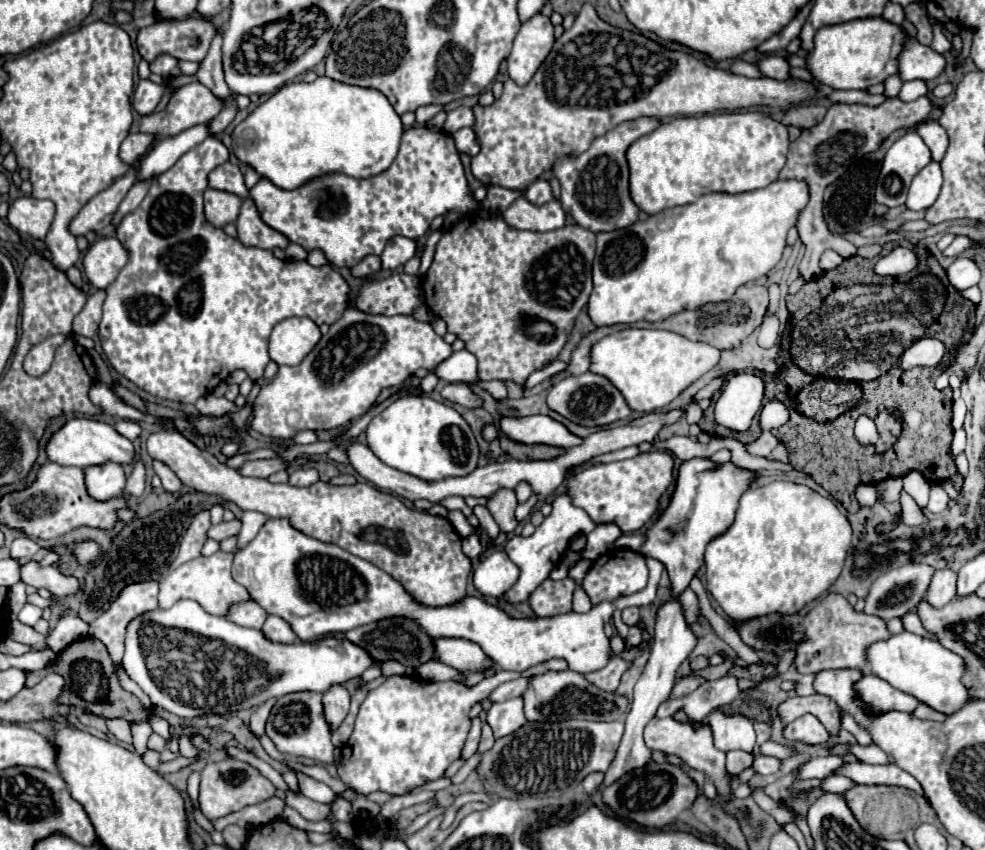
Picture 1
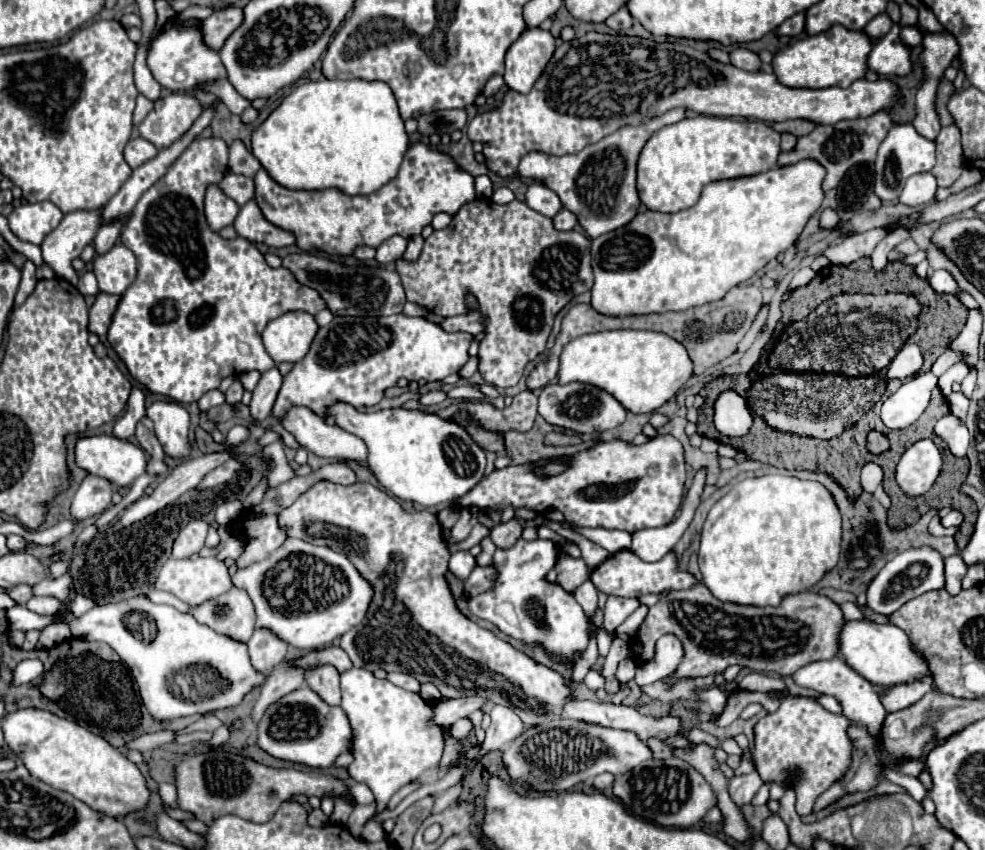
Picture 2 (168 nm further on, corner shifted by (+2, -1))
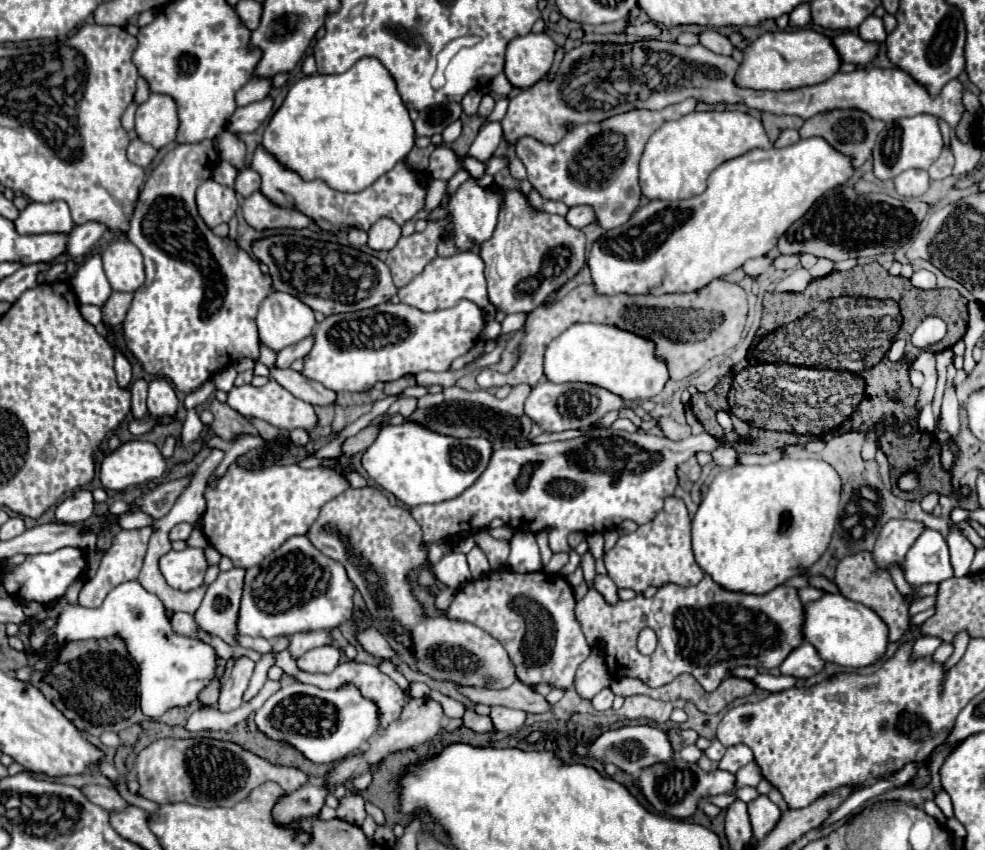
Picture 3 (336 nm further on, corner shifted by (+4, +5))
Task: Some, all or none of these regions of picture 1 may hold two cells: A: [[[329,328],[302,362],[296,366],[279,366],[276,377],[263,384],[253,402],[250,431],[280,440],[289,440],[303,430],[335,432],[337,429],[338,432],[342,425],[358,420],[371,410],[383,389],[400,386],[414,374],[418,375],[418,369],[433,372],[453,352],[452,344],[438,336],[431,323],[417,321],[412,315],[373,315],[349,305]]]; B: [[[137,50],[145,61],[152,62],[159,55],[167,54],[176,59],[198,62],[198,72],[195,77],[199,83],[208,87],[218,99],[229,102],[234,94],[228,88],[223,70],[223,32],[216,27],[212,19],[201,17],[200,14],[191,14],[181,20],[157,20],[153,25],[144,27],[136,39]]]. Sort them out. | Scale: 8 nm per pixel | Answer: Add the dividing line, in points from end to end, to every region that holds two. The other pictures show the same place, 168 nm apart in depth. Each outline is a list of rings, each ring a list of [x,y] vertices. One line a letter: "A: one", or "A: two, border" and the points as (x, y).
A: one
B: two, border (220, 30), (212, 38), (205, 56), (198, 63)

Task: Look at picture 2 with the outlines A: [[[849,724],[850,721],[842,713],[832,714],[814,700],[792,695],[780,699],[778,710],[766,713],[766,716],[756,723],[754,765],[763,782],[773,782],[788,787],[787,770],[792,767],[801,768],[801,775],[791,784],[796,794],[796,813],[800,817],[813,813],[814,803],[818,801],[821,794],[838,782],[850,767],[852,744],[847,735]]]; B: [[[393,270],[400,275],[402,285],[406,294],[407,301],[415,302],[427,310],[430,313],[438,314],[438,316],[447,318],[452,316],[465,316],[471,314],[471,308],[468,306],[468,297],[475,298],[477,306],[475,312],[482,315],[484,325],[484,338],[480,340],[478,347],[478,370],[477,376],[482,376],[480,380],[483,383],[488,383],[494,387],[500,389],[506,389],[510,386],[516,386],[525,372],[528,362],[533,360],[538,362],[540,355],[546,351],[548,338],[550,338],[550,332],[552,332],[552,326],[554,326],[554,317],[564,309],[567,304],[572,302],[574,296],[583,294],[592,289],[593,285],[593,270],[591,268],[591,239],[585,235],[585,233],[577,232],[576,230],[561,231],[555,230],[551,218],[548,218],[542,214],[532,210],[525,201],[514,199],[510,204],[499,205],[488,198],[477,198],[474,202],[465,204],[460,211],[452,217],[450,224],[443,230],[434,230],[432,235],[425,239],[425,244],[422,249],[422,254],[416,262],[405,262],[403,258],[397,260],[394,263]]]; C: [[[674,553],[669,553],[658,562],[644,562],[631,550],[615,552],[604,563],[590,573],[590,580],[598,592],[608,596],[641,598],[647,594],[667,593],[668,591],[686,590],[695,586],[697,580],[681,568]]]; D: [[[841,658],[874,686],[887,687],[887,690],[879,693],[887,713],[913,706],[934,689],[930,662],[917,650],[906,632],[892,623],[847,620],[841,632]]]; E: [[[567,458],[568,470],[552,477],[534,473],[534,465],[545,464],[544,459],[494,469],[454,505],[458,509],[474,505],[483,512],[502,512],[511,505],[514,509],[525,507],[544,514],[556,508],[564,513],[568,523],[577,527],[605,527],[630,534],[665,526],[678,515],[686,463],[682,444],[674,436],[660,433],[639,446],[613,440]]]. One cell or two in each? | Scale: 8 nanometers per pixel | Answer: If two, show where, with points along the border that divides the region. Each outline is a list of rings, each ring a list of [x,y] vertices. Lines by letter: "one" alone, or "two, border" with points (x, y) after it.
A: one
B: one
C: one
D: two, border (932, 679), (926, 676), (921, 680), (897, 684), (887, 688)
E: one

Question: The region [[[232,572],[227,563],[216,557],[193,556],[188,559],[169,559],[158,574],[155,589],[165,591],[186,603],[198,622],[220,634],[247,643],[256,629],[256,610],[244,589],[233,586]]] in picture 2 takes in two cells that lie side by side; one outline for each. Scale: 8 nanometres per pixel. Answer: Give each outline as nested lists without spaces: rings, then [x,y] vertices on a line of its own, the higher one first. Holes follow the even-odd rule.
[[[193,556],[188,559],[169,559],[165,566],[162,566],[161,574],[158,574],[155,589],[165,591],[186,603],[189,608],[201,606],[211,598],[216,598],[233,587],[232,572],[227,563],[218,560],[216,557]]]
[[[233,586],[229,592],[211,598],[191,613],[198,622],[210,626],[220,634],[247,643],[256,629],[256,610],[244,589]]]

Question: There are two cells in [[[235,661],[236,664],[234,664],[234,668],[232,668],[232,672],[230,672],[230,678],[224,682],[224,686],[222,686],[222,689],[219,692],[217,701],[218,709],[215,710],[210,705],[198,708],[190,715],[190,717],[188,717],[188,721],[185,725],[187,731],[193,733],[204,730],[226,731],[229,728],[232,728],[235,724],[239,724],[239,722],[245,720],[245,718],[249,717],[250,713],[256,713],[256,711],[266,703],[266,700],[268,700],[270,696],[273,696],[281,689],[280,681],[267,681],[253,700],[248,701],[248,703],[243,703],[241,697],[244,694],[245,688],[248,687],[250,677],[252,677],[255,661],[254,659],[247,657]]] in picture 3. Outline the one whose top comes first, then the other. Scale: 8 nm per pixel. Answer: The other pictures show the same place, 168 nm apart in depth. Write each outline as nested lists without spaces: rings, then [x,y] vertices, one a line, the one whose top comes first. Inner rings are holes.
[[[245,657],[235,661],[236,664],[230,672],[230,678],[224,682],[224,686],[219,692],[217,701],[219,712],[233,712],[243,705],[241,697],[245,688],[248,687],[250,677],[252,677],[254,659]]]
[[[267,681],[253,700],[243,703],[241,707],[233,712],[219,712],[218,709],[215,710],[210,705],[200,707],[188,717],[185,728],[193,733],[204,730],[226,731],[235,724],[245,720],[245,718],[249,717],[250,713],[256,713],[266,703],[266,700],[280,689],[280,681]]]

